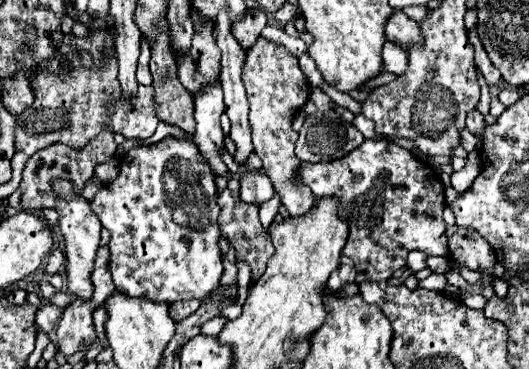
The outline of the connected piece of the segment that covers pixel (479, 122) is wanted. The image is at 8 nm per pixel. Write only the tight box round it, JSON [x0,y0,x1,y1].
[467,111,485,135]

